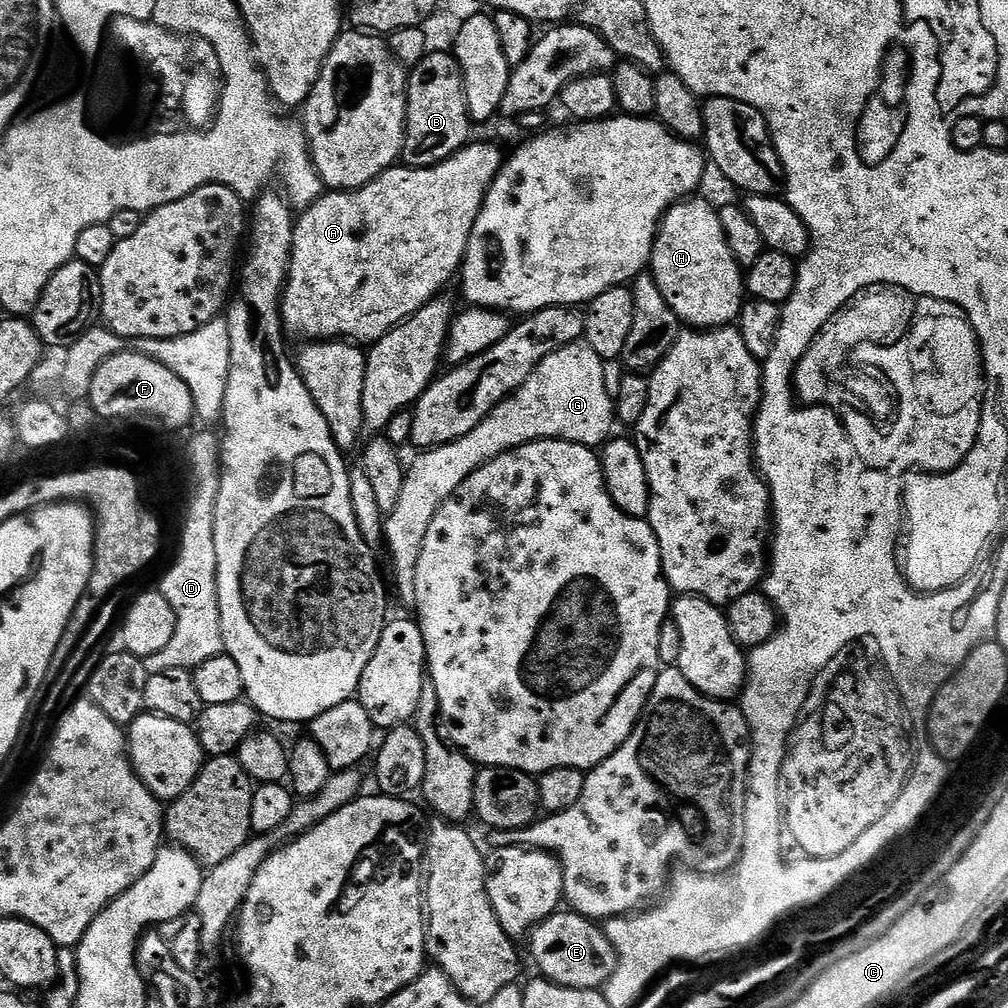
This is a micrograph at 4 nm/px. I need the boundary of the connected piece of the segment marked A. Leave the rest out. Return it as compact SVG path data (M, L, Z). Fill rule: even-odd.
M469 143L441 164L429 168L410 168L393 166L378 178L374 178L363 188L351 190L328 190L320 199L315 200L309 208L303 209L296 220L292 254L288 265L288 283L284 286L284 295L280 297L280 318L282 328L289 337L297 336L300 342L315 342L317 340L339 340L355 342L360 346L371 346L384 337L391 328L397 328L402 321L408 319L422 306L441 295L444 284L453 283L454 277L461 271L464 255L470 242L470 234L474 230L474 222L478 222L478 214L484 205L488 188L494 182L498 170L506 159L505 153L500 153L496 144Z

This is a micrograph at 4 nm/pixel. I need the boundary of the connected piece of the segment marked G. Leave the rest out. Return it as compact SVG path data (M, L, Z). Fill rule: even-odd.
M585 340L576 341L570 346L562 346L562 350L555 351L554 354L543 359L514 396L509 396L500 403L470 434L464 435L454 443L419 453L417 455L419 457L407 467L398 505L385 517L384 535L387 547L392 548L392 566L398 594L408 608L416 603L416 566L418 556L421 554L421 544L426 538L430 522L445 501L475 469L510 449L531 444L536 440L572 441L596 450L613 435L612 424L615 425L616 422L615 401L604 376L604 363L601 356L596 354L594 348L590 347Z

